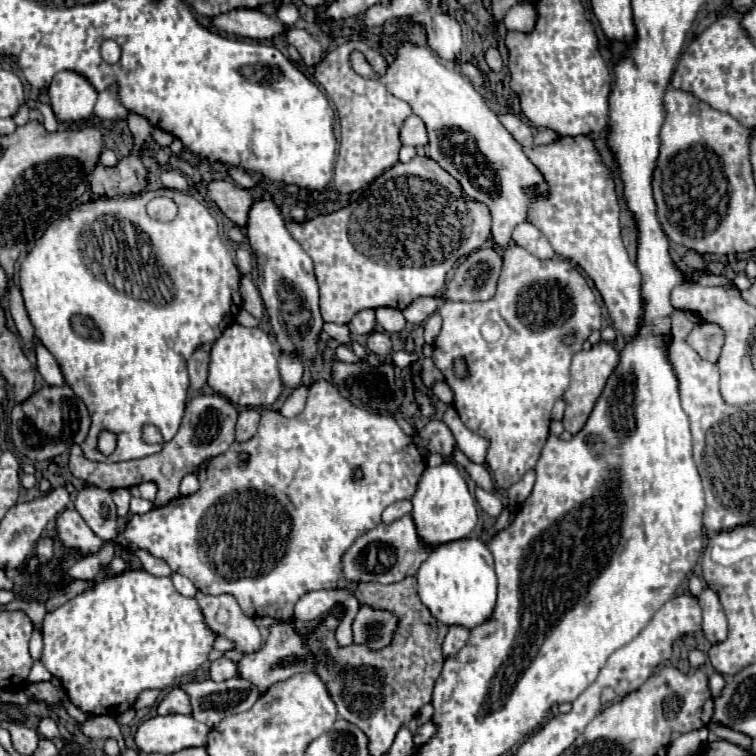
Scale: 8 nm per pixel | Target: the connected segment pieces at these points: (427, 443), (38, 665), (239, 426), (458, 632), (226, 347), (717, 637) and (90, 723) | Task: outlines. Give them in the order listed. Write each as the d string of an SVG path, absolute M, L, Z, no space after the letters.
M430 420L422 430L420 430L420 440L426 448L428 454L442 454L446 458L452 456L454 448L456 448L456 440L454 434L450 432L450 428L442 422L442 420Z
M36 660L34 662L34 666L32 666L32 672L28 674L28 678L26 678L26 682L28 684L32 684L32 682L42 682L42 680L50 680L50 672L44 668L44 664L40 662L40 660Z
M242 410L236 422L236 430L234 430L236 442L250 440L258 428L258 420L260 420L260 414L256 410Z
M458 624L450 626L450 630L448 630L448 634L446 634L446 640L444 640L444 644L442 644L444 656L450 656L450 654L458 652L458 650L466 644L468 634L470 634L470 632L468 632L466 626L458 626Z
M240 324L226 328L226 332L214 342L210 352L208 384L214 392L226 396L232 404L250 408L272 406L280 398L284 384L280 380L274 344L268 334L260 328L246 328Z
M704 588L704 592L698 596L698 604L702 608L702 634L712 642L722 642L728 632L726 616L722 612L722 606L718 602L718 594L710 588Z
M94 716L82 724L82 732L90 740L106 740L106 738L122 738L118 722L112 716Z

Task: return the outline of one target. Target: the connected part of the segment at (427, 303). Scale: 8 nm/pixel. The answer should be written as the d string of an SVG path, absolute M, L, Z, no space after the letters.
M418 298L410 306L404 308L404 318L412 324L422 324L430 314L438 310L438 298Z

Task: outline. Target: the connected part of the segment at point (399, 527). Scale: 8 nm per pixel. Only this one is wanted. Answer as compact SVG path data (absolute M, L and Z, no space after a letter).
M406 514L392 524L378 524L374 530L360 536L346 550L342 558L342 570L346 578L352 582L372 582L374 580L380 584L392 584L392 582L404 580L406 576L414 576L418 572L418 566L430 554L430 550L432 546L420 540L412 514Z

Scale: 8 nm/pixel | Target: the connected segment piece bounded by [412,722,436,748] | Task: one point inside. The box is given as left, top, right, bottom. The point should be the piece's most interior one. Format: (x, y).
(426, 731)

